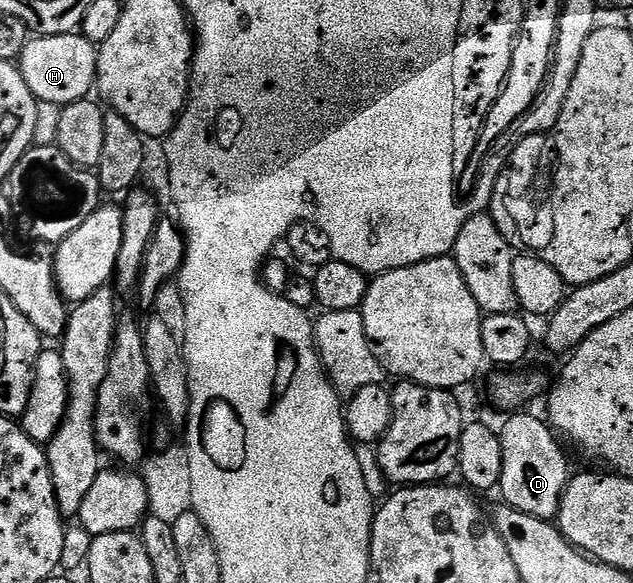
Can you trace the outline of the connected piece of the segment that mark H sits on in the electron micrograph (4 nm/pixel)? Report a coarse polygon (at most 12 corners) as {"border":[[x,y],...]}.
{"border":[[82,33],[28,38],[17,60],[36,100],[77,103],[97,83]]}

